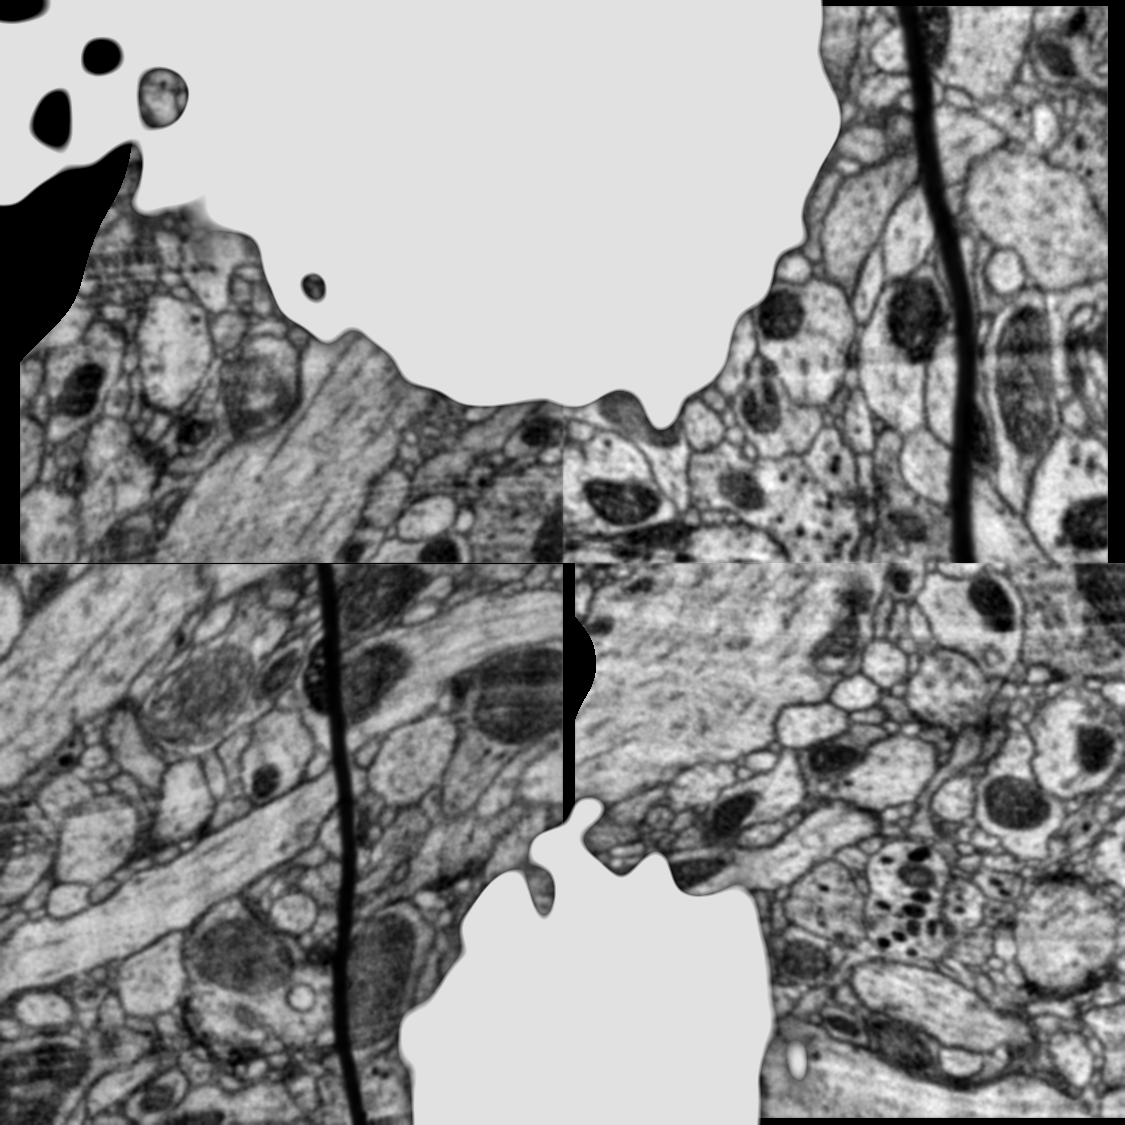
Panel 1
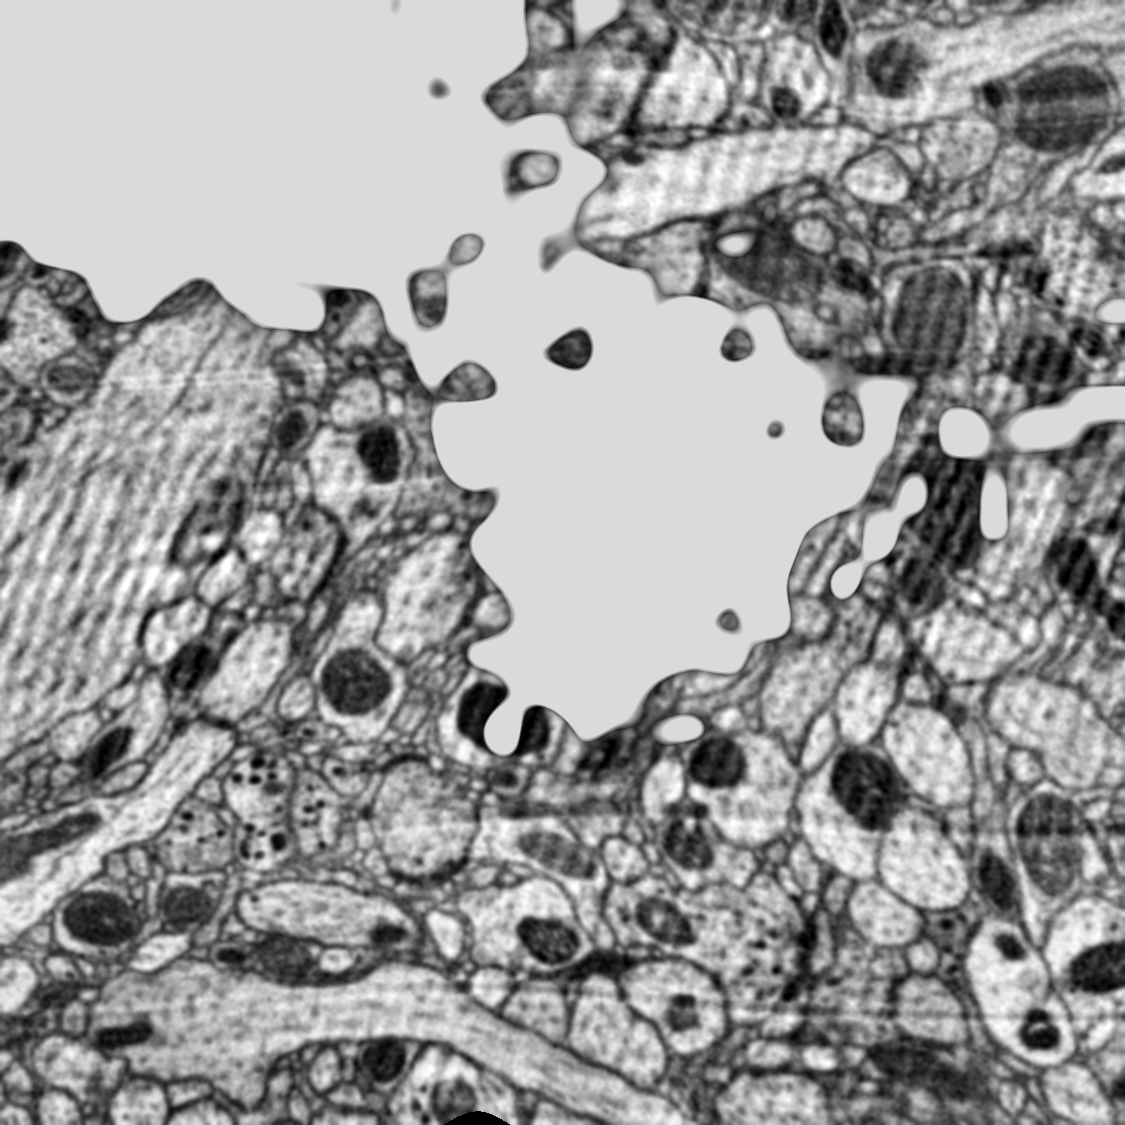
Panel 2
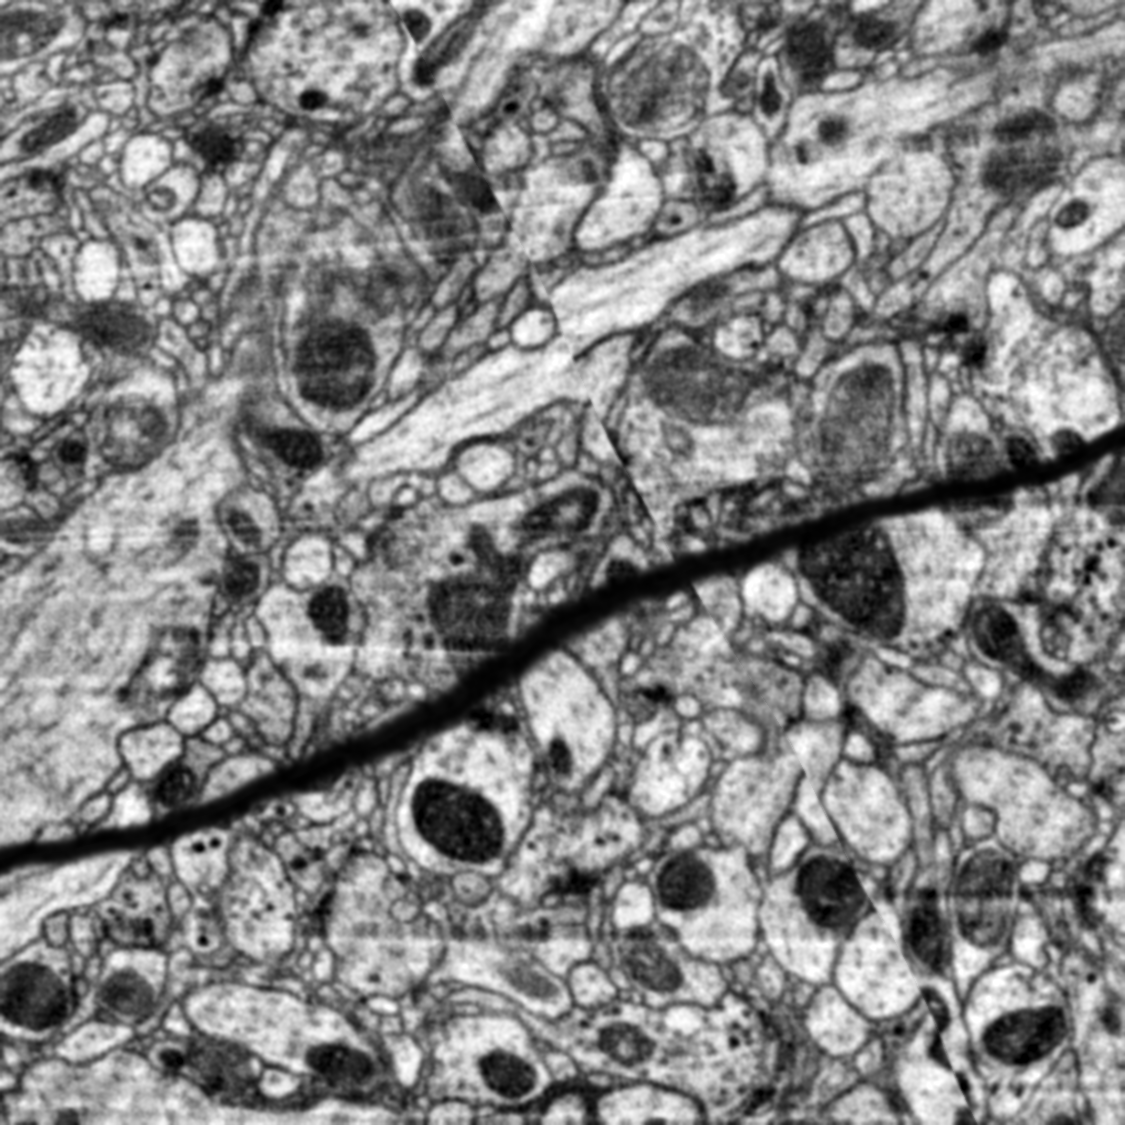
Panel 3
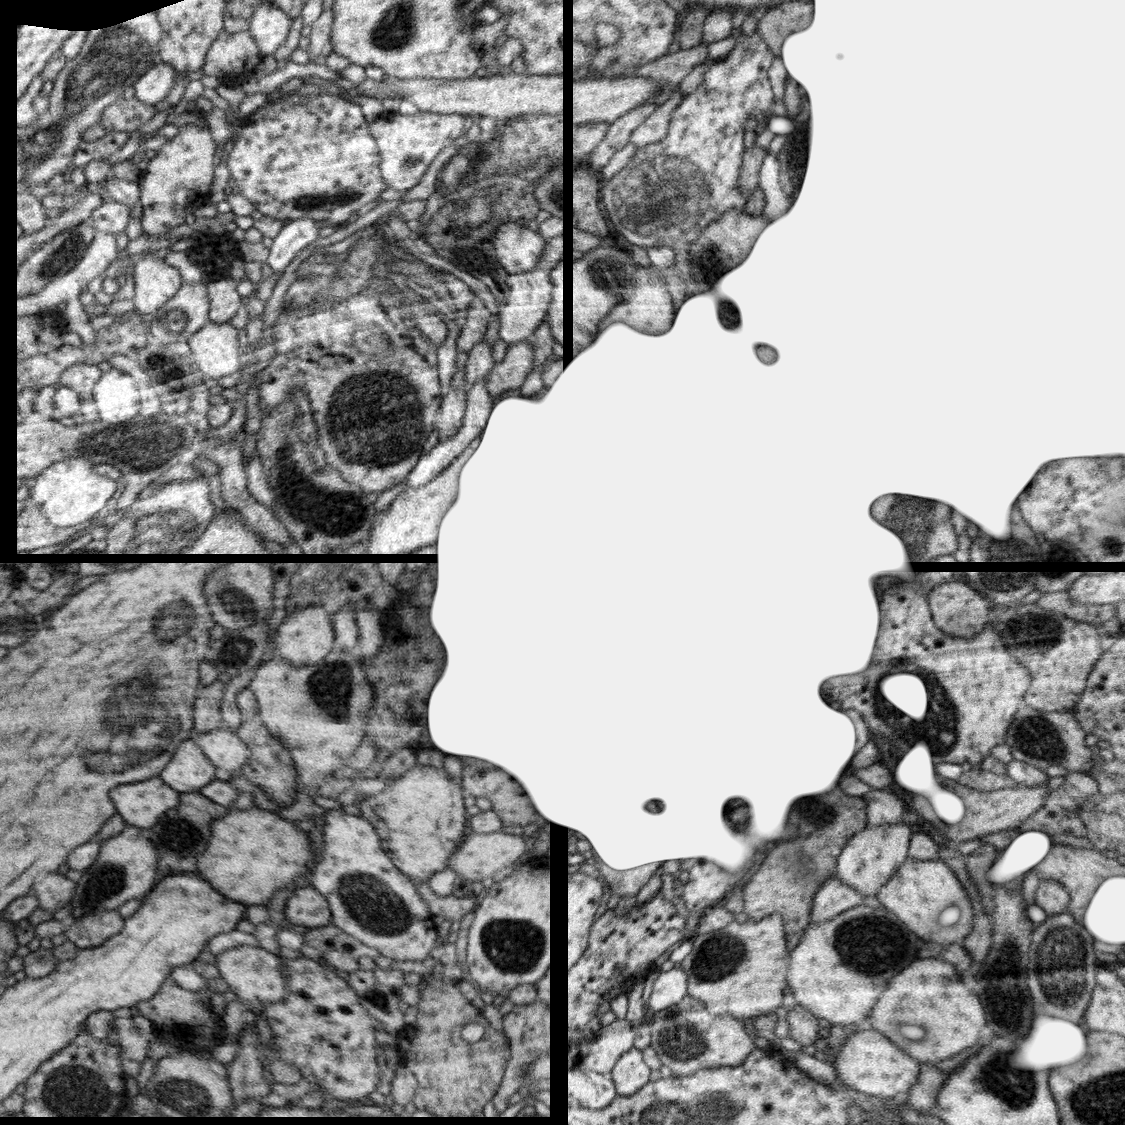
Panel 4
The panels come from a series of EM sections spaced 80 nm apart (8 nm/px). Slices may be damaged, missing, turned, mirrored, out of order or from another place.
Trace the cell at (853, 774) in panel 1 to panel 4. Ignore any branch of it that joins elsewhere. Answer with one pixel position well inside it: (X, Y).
(258, 848)

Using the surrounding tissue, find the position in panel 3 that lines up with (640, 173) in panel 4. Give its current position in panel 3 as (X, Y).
(641, 60)

